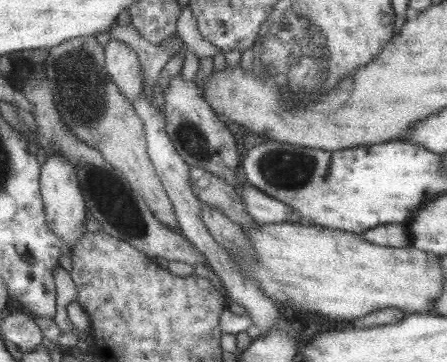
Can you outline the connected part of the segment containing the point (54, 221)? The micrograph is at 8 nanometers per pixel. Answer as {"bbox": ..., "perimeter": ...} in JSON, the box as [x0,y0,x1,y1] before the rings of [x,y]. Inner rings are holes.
{"bbox":[41,155,88,246],"perimeter":[[[49,155],[41,165],[41,198],[43,199],[48,225],[53,234],[71,246],[83,237],[85,233],[85,220],[88,217],[83,197],[73,171],[73,165],[65,161],[61,155]]]}

